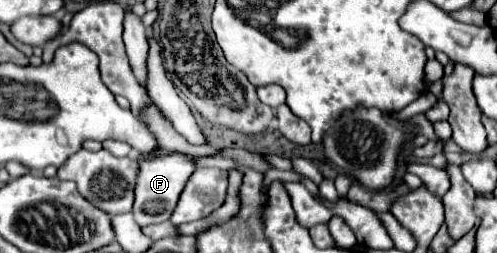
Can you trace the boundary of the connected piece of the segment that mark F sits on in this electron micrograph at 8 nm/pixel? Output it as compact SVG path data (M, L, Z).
M168 155L168 157L160 157L160 159L152 159L152 161L144 161L140 163L140 171L138 171L138 183L136 183L136 201L134 201L134 219L140 227L152 225L152 223L162 223L166 219L170 219L178 197L188 181L188 177L192 175L194 165L192 161L188 163L184 155Z

